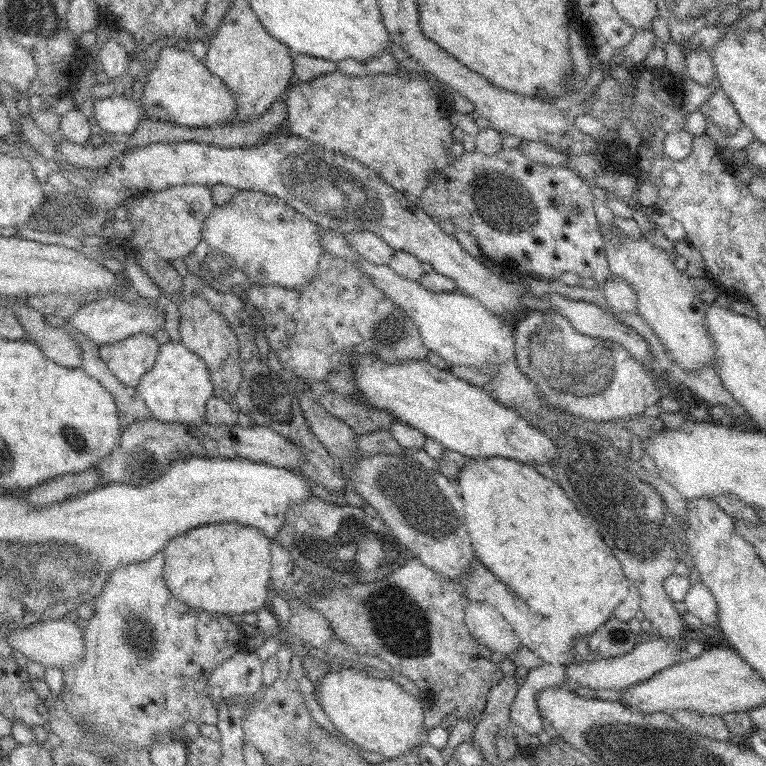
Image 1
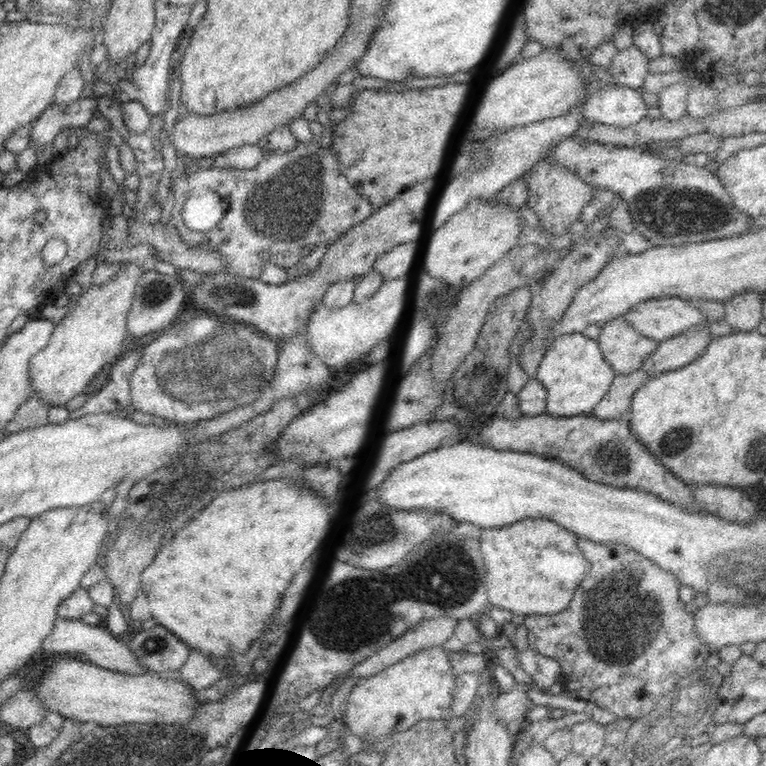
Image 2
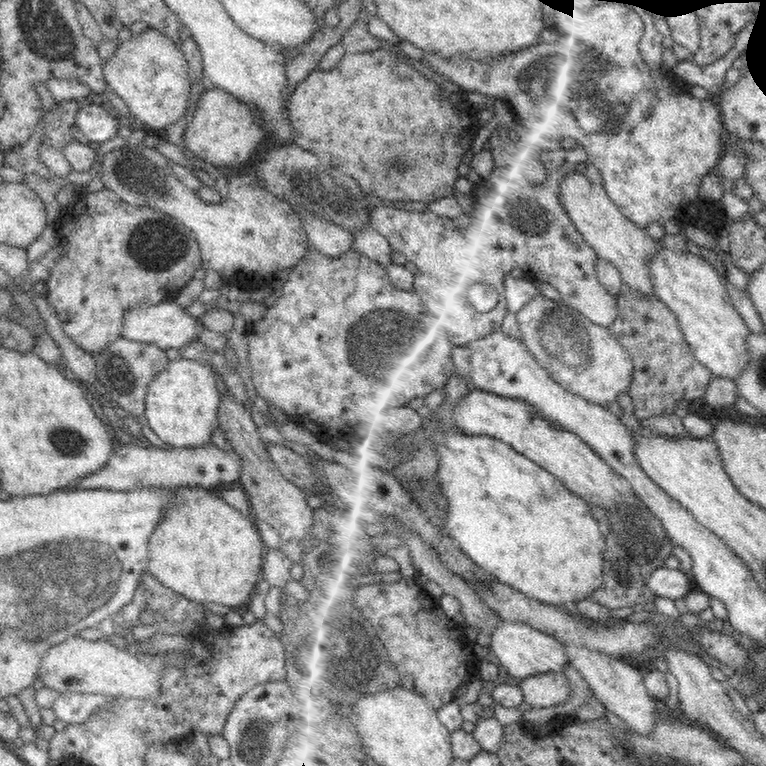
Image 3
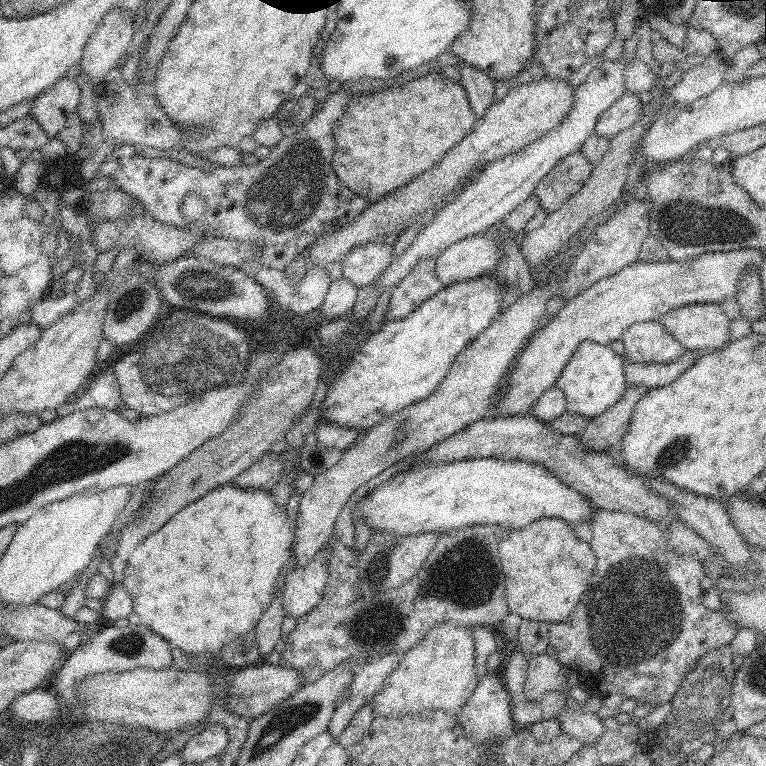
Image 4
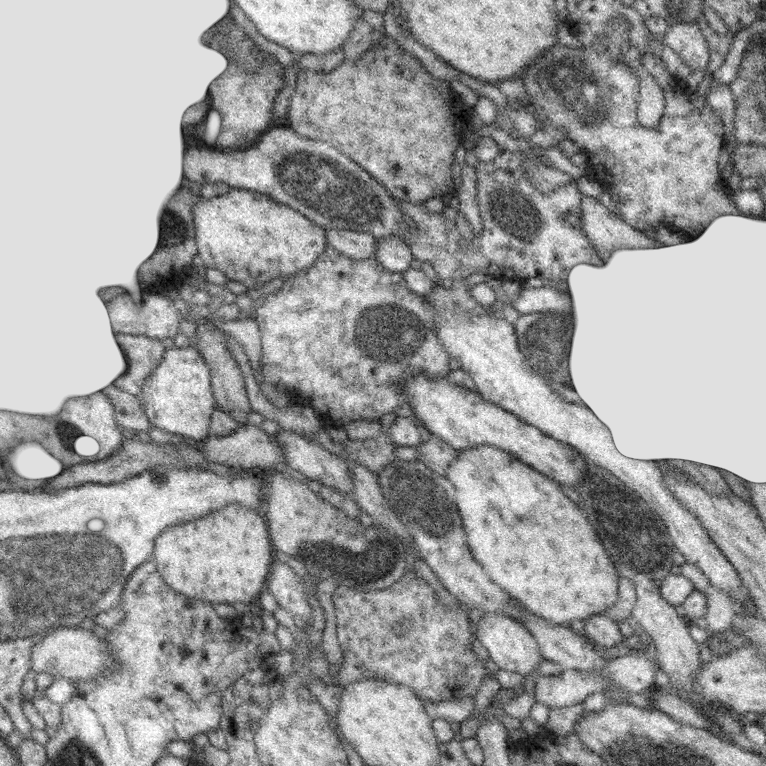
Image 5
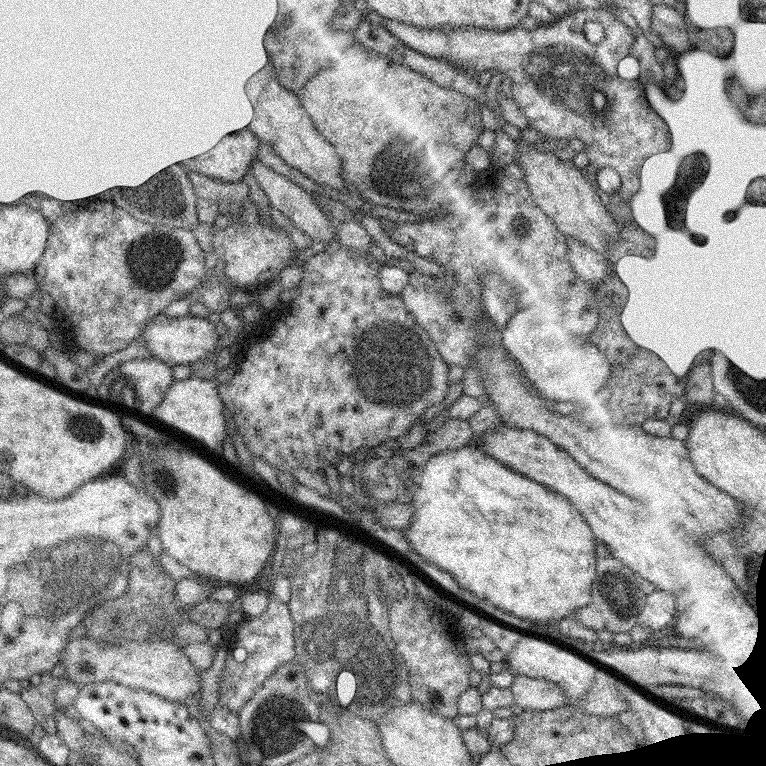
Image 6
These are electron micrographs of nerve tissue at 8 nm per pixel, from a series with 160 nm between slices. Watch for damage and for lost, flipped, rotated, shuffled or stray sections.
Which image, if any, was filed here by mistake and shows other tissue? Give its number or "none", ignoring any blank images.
none

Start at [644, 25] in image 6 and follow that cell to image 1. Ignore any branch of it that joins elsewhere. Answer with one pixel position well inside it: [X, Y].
[689, 0]

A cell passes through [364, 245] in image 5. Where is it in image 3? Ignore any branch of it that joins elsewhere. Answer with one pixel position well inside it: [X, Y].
[329, 240]

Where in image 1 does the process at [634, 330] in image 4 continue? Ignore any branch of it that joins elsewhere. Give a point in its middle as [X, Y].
[131, 361]

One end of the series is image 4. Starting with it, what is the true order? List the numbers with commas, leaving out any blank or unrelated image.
4, 2, 1, 5, 3, 6

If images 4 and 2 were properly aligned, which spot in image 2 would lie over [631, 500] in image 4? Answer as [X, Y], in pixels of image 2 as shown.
[620, 496]

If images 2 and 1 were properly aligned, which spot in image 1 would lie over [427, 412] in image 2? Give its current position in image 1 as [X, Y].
[312, 422]

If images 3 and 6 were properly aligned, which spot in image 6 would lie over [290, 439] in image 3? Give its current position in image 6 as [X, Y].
[288, 459]

